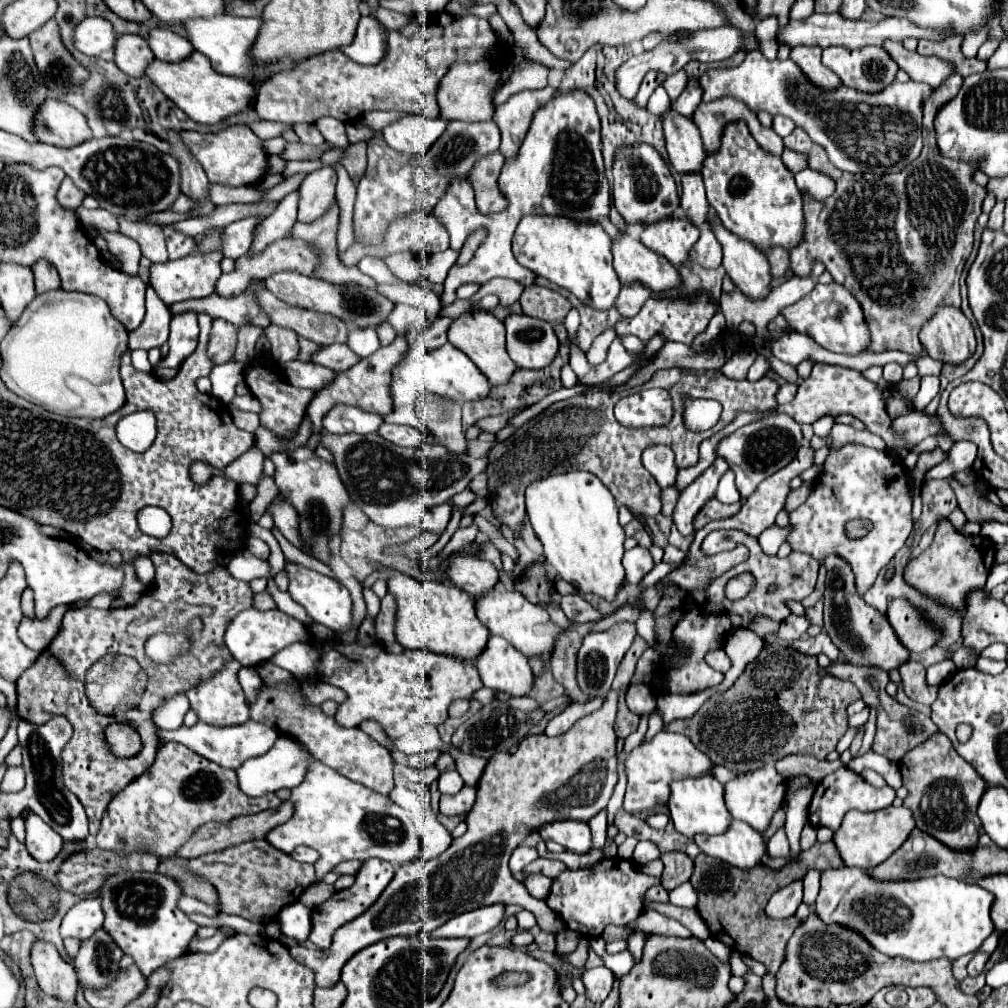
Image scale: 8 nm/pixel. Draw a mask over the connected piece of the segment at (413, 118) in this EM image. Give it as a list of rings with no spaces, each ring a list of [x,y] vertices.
[[[404,114],[382,130],[382,138],[394,150],[406,154],[424,154],[444,132],[446,122],[440,118],[424,118],[418,114]]]

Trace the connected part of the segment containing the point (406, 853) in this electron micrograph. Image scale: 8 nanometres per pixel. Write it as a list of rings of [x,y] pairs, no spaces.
[[[318,760],[310,764],[304,782],[292,788],[288,802],[294,806],[294,818],[284,826],[276,826],[266,840],[284,852],[292,852],[298,844],[314,848],[320,854],[314,864],[318,880],[344,860],[380,858],[398,868],[420,858],[422,844],[418,836],[410,834],[414,822],[404,808],[394,804],[388,796],[344,778]]]

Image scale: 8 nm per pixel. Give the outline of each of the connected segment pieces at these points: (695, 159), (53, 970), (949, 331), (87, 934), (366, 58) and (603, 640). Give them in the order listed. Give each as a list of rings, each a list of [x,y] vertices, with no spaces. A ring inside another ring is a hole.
[[[668,110],[662,116],[662,124],[670,164],[680,174],[700,174],[700,164],[704,164],[706,152],[696,124],[674,110]]]
[[[38,940],[32,946],[32,966],[44,994],[76,1006],[78,980],[74,974],[74,966],[62,960],[58,950],[50,942]]]
[[[942,306],[920,330],[920,342],[928,356],[950,366],[964,364],[976,352],[976,336],[962,310]]]
[[[86,898],[72,906],[68,914],[62,918],[60,926],[60,936],[66,938],[76,938],[78,942],[84,942],[96,934],[96,930],[102,930],[104,924],[104,914],[98,898]]]
[[[362,16],[352,44],[342,46],[340,50],[358,64],[378,64],[384,56],[384,48],[386,42],[380,22],[370,16]]]
[[[616,622],[604,632],[590,632],[582,638],[582,646],[576,658],[576,680],[584,694],[604,694],[610,690],[616,668],[622,656],[628,652],[634,636],[636,636],[634,622]]]

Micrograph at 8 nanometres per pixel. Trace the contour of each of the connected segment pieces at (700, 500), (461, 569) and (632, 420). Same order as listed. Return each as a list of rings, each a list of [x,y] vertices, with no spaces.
[[[716,458],[714,464],[704,470],[704,474],[700,474],[696,478],[696,482],[688,484],[680,498],[678,498],[678,504],[676,504],[676,510],[672,514],[674,518],[674,524],[676,528],[680,530],[680,534],[690,534],[694,528],[692,528],[692,518],[696,516],[696,512],[704,506],[706,500],[710,500],[714,494],[716,494],[716,486],[718,486],[718,480],[720,476],[728,470],[728,462],[724,462],[724,458]]]
[[[454,556],[452,566],[448,566],[448,580],[478,598],[482,592],[498,584],[498,568],[478,556]]]
[[[642,390],[638,396],[624,396],[614,406],[614,416],[622,426],[666,426],[672,418],[672,400],[666,390]]]

